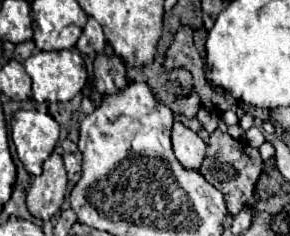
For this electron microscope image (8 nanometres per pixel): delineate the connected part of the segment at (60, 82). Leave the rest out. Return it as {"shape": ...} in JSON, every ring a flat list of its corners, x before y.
{"shape":[[75,48,39,52,27,58,23,66,33,80,33,98,39,104,49,102,53,96,59,102,67,102,87,82,85,62]]}

